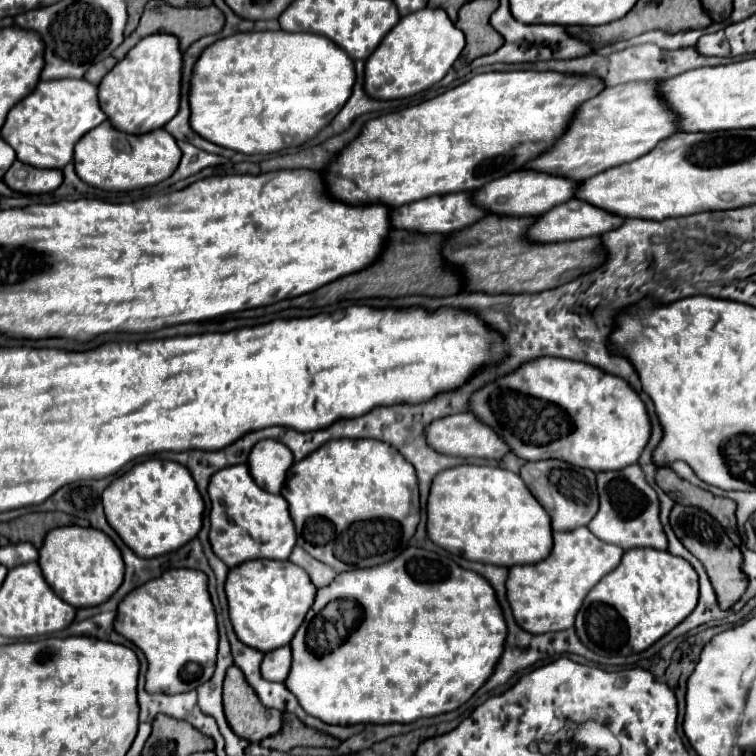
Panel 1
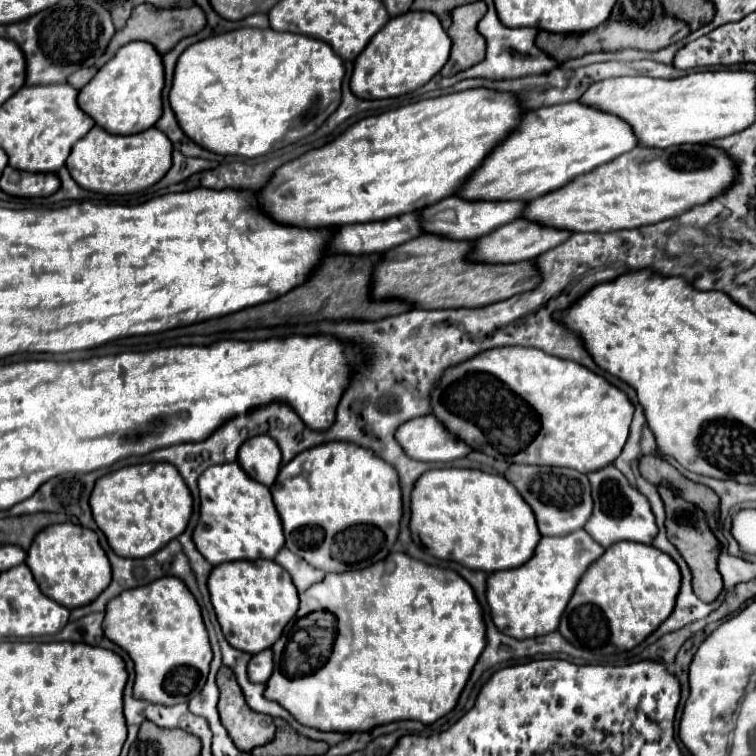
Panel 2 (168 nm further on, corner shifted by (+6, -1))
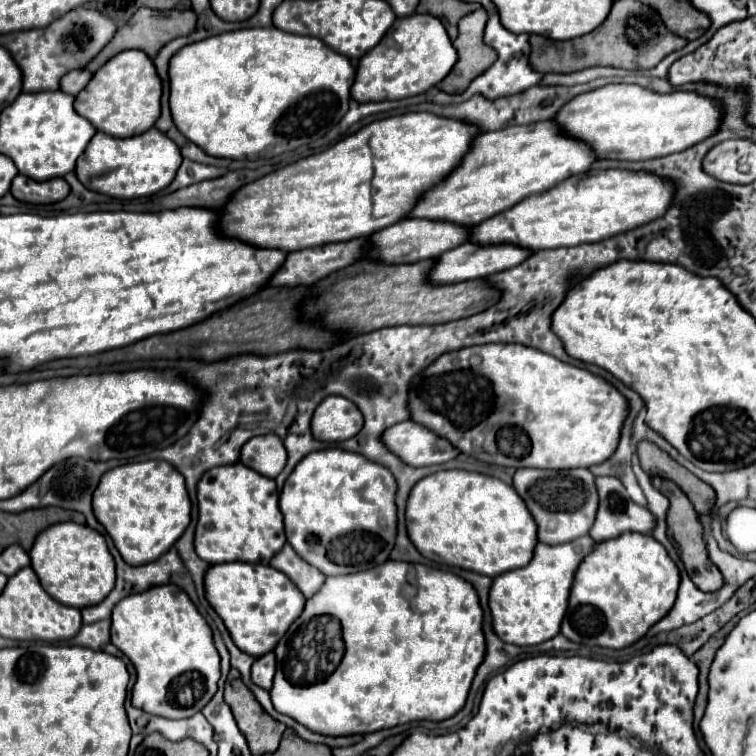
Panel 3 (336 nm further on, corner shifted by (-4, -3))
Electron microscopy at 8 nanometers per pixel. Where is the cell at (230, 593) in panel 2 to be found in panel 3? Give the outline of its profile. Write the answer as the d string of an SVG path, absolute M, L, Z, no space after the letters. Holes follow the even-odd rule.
M242 561L210 565L204 575L204 589L208 603L224 621L236 647L252 657L262 657L276 647L290 623L294 623L294 619L302 613L302 603L306 601L298 587L282 571L270 565Z

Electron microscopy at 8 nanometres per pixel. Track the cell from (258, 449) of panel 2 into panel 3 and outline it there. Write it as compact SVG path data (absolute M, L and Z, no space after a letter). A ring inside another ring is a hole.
M258 435L248 439L240 451L240 463L254 469L260 475L274 479L286 465L286 449L278 435Z

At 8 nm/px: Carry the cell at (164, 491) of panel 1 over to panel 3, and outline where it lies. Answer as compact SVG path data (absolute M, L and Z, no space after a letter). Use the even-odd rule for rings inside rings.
M142 461L106 471L92 495L96 519L130 565L150 563L164 555L190 523L190 499L184 477L168 461Z

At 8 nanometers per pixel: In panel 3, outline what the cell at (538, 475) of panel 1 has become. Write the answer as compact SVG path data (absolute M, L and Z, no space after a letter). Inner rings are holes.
M518 469L514 473L514 489L526 503L538 525L540 543L568 543L590 531L598 509L598 493L594 487L594 475L588 469Z

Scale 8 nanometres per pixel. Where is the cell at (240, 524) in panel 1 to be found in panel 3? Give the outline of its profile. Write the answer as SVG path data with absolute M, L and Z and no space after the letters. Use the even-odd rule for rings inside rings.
M242 463L208 469L198 481L198 525L194 549L206 563L242 561L268 565L286 543L276 483Z

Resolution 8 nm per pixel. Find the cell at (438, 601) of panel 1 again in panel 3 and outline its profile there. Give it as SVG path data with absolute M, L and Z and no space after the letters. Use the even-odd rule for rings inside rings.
M388 559L386 563L366 569L366 571L340 575L340 577L326 577L320 591L314 593L306 601L302 615L290 625L290 629L286 631L286 635L278 641L278 645L274 649L276 675L274 675L274 687L270 689L270 695L272 695L274 709L278 713L292 717L294 721L302 723L306 729L310 729L314 733L332 735L332 737L374 733L374 731L390 729L390 727L410 723L410 721L424 721L424 719L444 721L444 719L454 717L464 707L468 691L470 691L470 683L476 675L478 665L484 659L484 653L486 653L486 641L484 641L484 633L482 633L482 609L478 603L478 595L468 581L464 581L462 577L458 577L450 571L440 571L440 569L432 569L426 565Z

